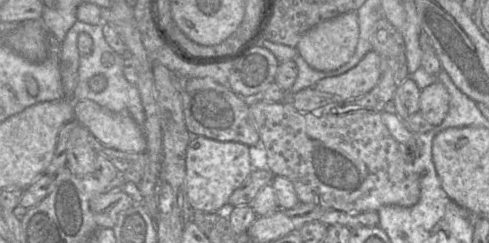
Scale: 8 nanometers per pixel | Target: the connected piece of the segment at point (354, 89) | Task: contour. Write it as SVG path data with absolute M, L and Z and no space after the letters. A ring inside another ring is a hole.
M372 50L352 69L338 76L323 78L313 87L343 100L351 100L370 92L380 77L380 57Z

